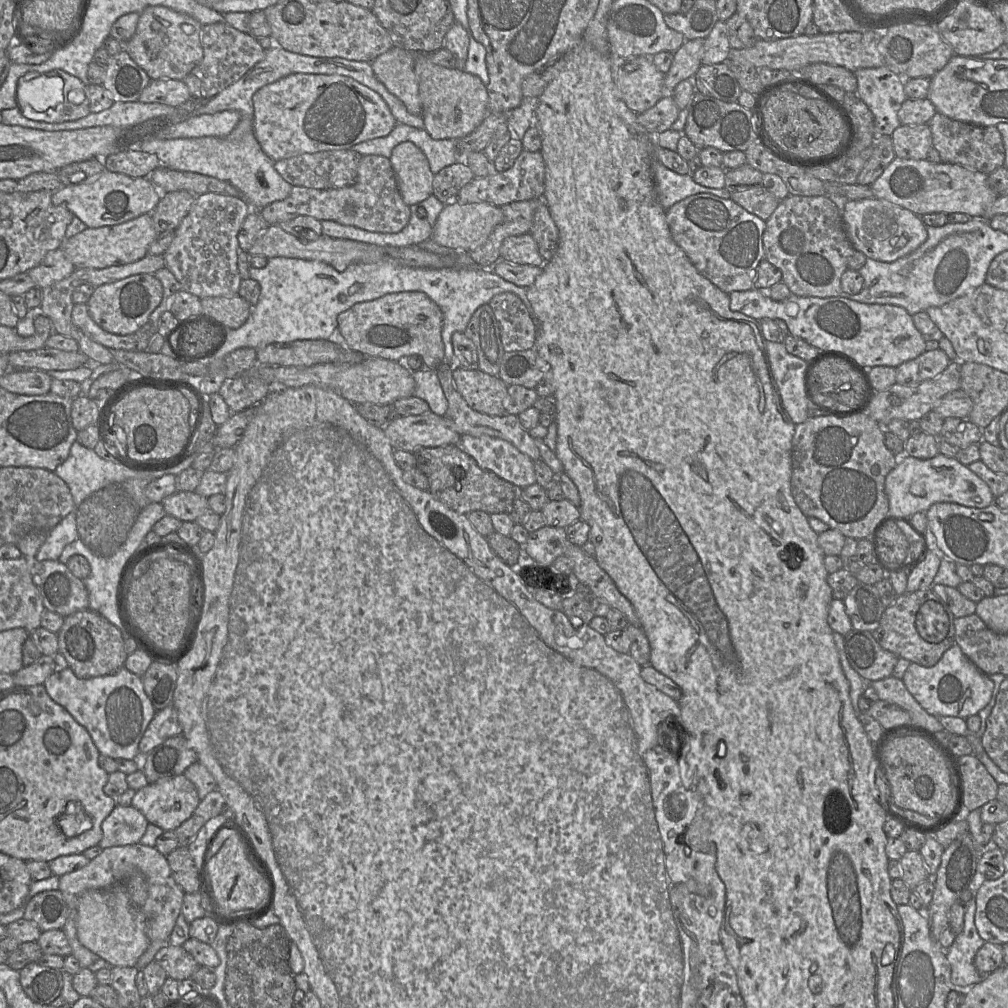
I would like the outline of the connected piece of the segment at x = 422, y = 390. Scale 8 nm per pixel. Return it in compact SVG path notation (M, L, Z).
M424 368L412 371L415 380L414 395L425 400L432 413L443 416L448 408L448 400L442 389L437 371Z

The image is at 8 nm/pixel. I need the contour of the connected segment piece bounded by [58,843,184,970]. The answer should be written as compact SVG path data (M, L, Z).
M140 843L125 846L113 846L103 851L89 861L89 863L75 871L66 873L59 878L59 888L68 908L68 917L62 928L72 949L72 955L79 961L81 968L88 968L100 957L83 946L77 937L77 908L81 894L88 890L108 889L113 885L124 881L132 871L140 871L147 882L147 898L143 905L143 913L146 918L146 934L149 938L149 946L139 957L136 966L142 970L154 960L156 953L169 944L169 937L181 913L184 891L175 882L173 873L165 855L155 847L149 847Z

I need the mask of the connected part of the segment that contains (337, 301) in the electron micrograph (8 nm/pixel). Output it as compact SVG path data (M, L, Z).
M249 256L249 275L250 275L249 279L253 279L257 281L261 287L259 301L255 306L251 306L251 313L249 315L249 318L240 328L230 329L226 327L226 331L225 331L226 341L224 345L221 347L221 349L212 358L224 358L226 355L233 352L234 350L243 347L258 349L258 348L264 348L267 345L273 343L290 343L296 340L326 340L326 339L329 340L329 337L337 329L337 316L340 313L350 309L356 303L374 300L390 293L405 292L405 291L420 291L425 293L430 299L432 299L440 307L443 313L442 340L444 343L444 351L445 351L443 362L449 364L451 369L455 370L456 368L460 367L460 363L458 358L454 355L454 351L453 351L453 345L452 345L453 333L456 331L465 332L465 329L476 309L483 304L489 303L493 296L503 292L512 292L516 294L523 301L529 313L533 317L532 306L527 297L529 287L517 286L509 281L506 281L505 279L496 275L490 268L443 268L443 269L415 268L415 267L404 266L399 263L379 261L379 262L368 263L368 264L365 263L351 264L343 272L339 272L336 269L334 269L332 266L324 262L309 261L309 260L295 259L295 258L274 257L268 259L268 263L264 268L258 269L250 265L250 257L251 256Z

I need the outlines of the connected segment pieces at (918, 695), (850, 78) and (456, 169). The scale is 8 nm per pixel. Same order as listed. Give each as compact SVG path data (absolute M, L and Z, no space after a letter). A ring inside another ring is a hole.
M954 644L932 667L910 663L902 678L908 691L929 714L937 717L959 717L966 719L976 715L990 701L994 682L981 672Z
M816 63L790 73L792 77L805 77L816 84L836 86L848 94L855 94L857 90L857 79L854 73L841 66Z
M463 161L444 167L433 177L433 194L443 204L455 200L458 192L473 180L474 174Z

